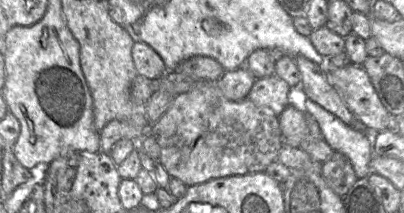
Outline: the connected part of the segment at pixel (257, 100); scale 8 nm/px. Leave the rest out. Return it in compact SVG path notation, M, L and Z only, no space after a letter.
M273 74L256 79L247 99L256 106L269 107L277 116L288 106L290 86L286 81Z

